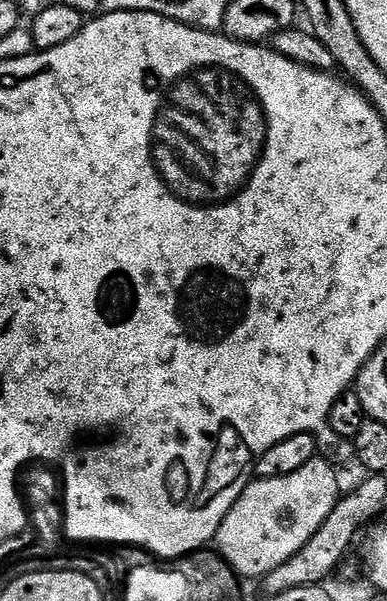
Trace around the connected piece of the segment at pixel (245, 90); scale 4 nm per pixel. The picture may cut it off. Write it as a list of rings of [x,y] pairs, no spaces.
[[[200,63],[187,70],[181,72],[177,81],[170,81],[165,84],[163,89],[163,101],[159,105],[157,113],[154,113],[149,119],[150,126],[148,134],[150,142],[146,148],[146,156],[150,164],[151,171],[154,172],[156,182],[163,192],[167,192],[170,197],[178,197],[184,199],[188,205],[193,206],[196,211],[204,213],[208,210],[215,210],[217,205],[224,202],[236,203],[242,197],[246,197],[250,188],[256,182],[255,170],[259,161],[266,155],[268,143],[266,137],[269,135],[269,121],[267,114],[262,109],[262,100],[260,100],[260,91],[256,91],[256,87],[252,87],[252,83],[248,83],[248,79],[244,79],[244,75],[240,75],[240,71],[232,71],[232,67],[224,67],[224,63]]]

